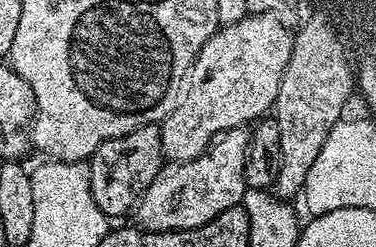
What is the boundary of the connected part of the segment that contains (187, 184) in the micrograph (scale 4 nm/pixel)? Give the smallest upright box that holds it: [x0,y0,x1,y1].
[135,126,250,230]

